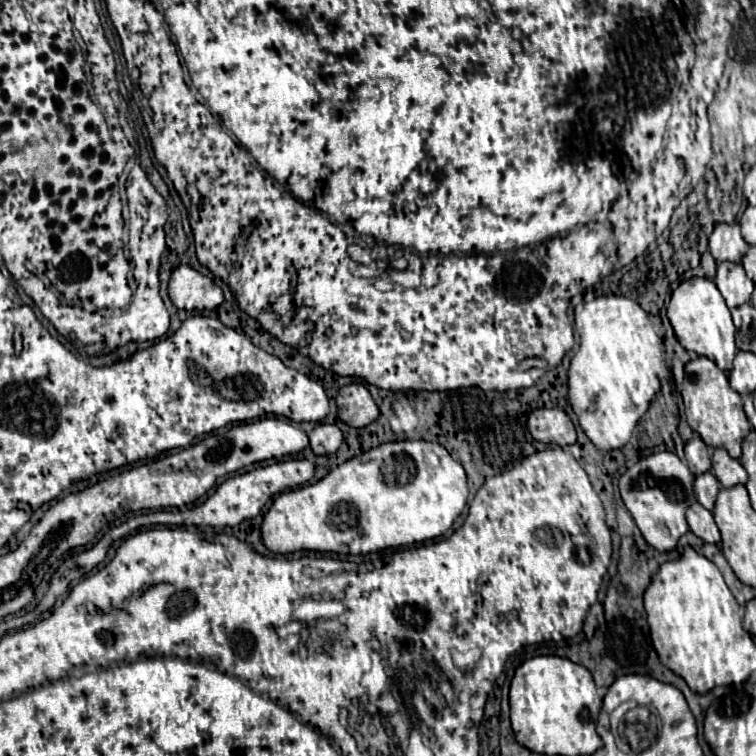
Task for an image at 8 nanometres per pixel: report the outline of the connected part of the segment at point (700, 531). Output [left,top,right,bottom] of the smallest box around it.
[687,503,721,545]

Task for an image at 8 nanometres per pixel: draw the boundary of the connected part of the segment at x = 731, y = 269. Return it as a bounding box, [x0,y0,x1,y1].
[715,263,755,309]

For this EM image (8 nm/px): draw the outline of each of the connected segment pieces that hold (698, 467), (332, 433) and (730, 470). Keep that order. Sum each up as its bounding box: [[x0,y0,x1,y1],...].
[[685,437,713,475],[309,423,343,455],[713,449,747,487]]

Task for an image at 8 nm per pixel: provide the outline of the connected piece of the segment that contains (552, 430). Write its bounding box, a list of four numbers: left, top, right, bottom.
[529,409,577,447]

